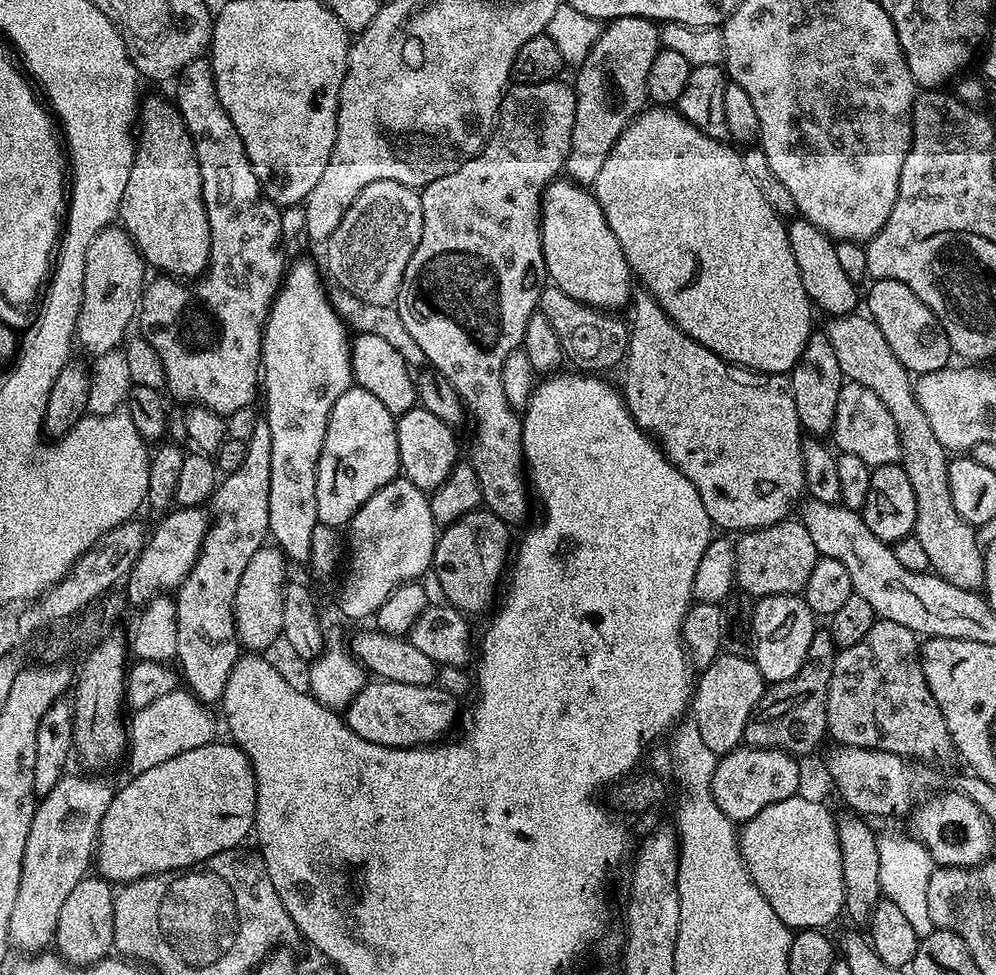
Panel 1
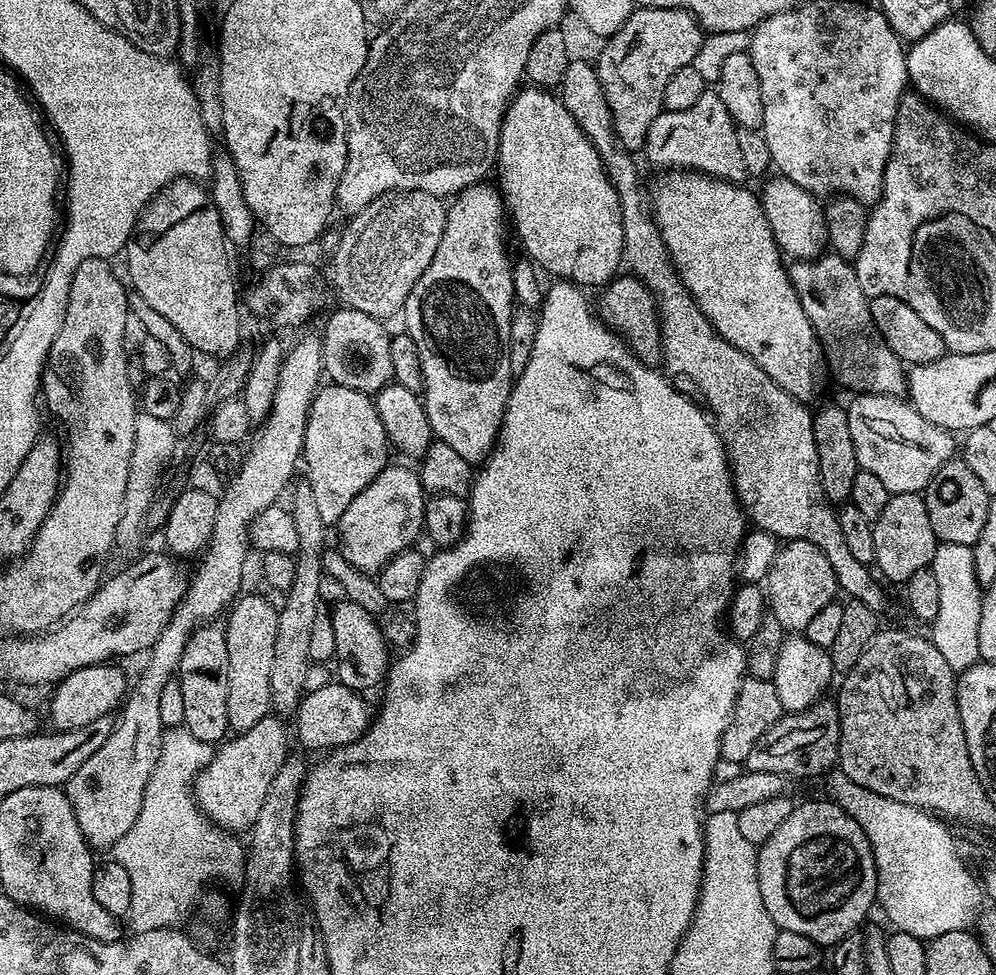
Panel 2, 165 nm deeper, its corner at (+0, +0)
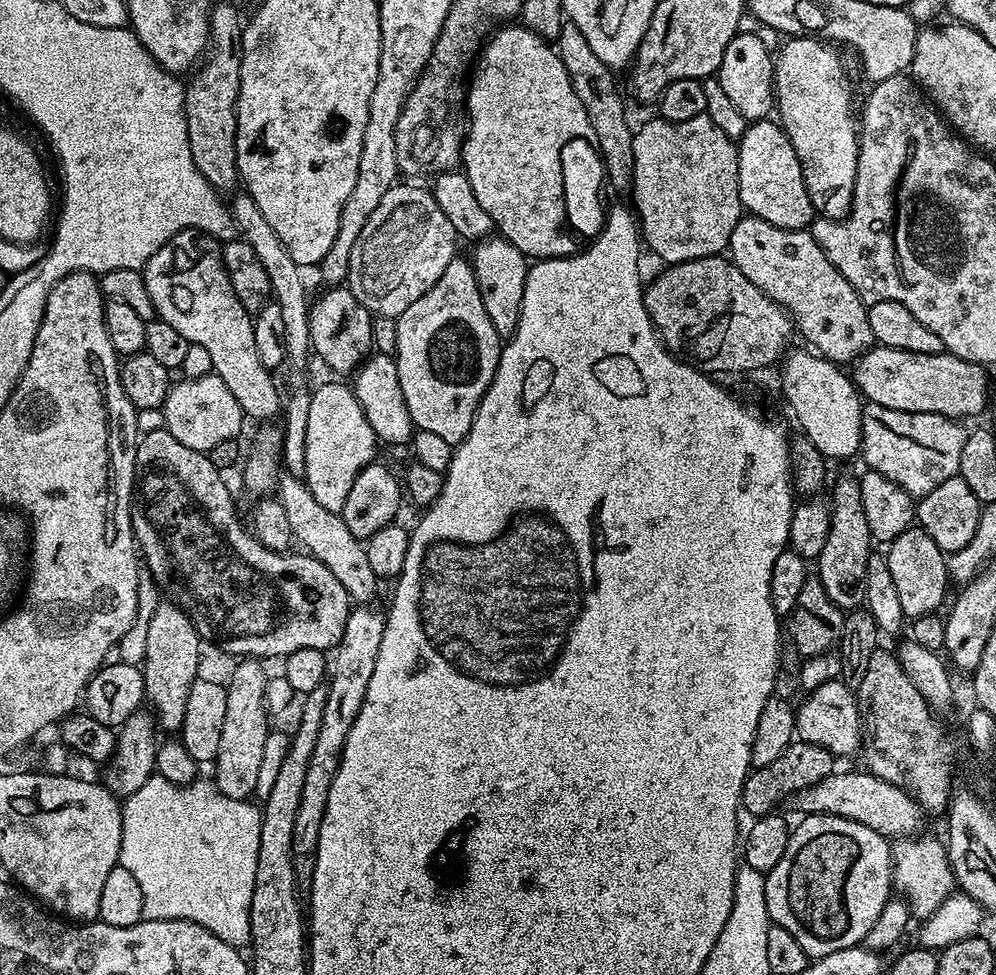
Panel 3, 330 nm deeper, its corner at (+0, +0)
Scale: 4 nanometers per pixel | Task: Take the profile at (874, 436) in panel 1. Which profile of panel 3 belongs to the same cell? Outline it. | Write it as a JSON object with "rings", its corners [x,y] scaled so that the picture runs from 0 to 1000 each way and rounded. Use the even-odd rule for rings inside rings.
{"rings":[[[868,413],[865,421],[865,453],[862,467],[874,483],[902,494],[918,511],[934,507],[950,490],[961,487],[966,474],[970,439],[963,430],[933,423],[894,421],[894,416]]]}

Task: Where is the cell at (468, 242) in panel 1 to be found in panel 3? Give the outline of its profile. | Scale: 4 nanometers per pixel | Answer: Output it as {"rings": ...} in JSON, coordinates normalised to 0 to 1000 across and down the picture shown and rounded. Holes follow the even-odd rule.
{"rings":[[[459,265],[448,273],[448,278],[420,310],[408,314],[398,330],[398,364],[400,392],[404,392],[404,408],[408,408],[408,421],[412,421],[415,436],[421,441],[441,445],[447,453],[463,455],[476,433],[476,425],[482,409],[488,404],[496,384],[500,379],[504,346],[496,338],[488,314],[484,314],[484,302],[480,302],[480,289],[469,266]]]}

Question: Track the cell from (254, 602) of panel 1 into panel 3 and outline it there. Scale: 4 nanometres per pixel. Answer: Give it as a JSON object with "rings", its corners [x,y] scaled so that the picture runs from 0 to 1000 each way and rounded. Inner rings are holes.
{"rings":[[[245,675],[227,697],[227,741],[223,741],[223,757],[219,761],[219,773],[215,781],[217,808],[227,818],[248,821],[254,815],[259,801],[259,790],[263,785],[267,757],[271,750],[271,731],[267,725],[265,710],[268,707],[270,690],[260,676]]]}

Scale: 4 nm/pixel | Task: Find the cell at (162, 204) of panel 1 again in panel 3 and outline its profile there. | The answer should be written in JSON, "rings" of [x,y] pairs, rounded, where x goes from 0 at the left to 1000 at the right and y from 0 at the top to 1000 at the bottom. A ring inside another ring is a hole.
{"rings":[[[189,234],[185,238],[175,240],[159,261],[155,261],[145,270],[143,280],[145,283],[147,297],[150,298],[151,309],[154,310],[156,323],[162,328],[171,330],[183,347],[187,347],[190,353],[198,353],[211,363],[214,371],[213,381],[216,386],[223,388],[231,399],[231,404],[239,408],[239,416],[245,422],[246,428],[261,433],[269,433],[272,427],[279,428],[283,423],[283,402],[277,399],[273,391],[274,383],[259,367],[259,355],[255,355],[255,327],[254,321],[248,320],[239,310],[239,302],[235,302],[235,293],[231,293],[229,279],[225,276],[225,265],[222,251],[213,242]]]}

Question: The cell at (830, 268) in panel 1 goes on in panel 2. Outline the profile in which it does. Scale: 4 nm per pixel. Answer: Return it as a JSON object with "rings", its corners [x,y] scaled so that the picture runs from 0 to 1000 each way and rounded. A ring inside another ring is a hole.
{"rings":[[[776,179],[776,185],[771,185],[767,189],[767,194],[762,194],[761,200],[763,210],[769,222],[769,228],[773,230],[773,236],[779,245],[779,253],[783,255],[788,264],[799,263],[800,268],[817,267],[828,257],[831,248],[831,233],[827,227],[827,214],[824,206],[816,201],[814,197],[805,195],[797,187],[793,187],[788,181]]]}

